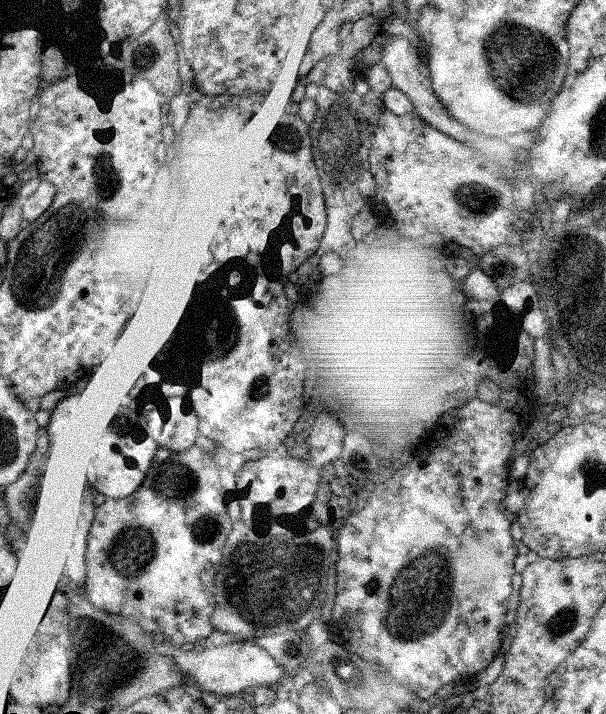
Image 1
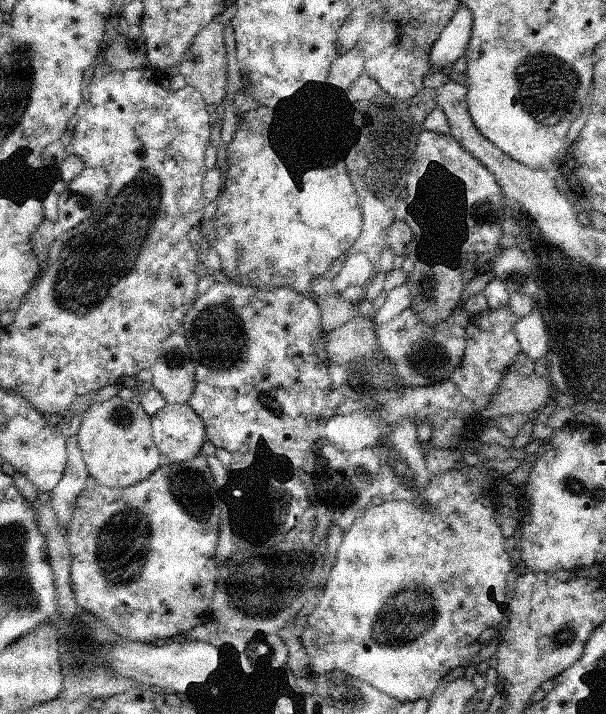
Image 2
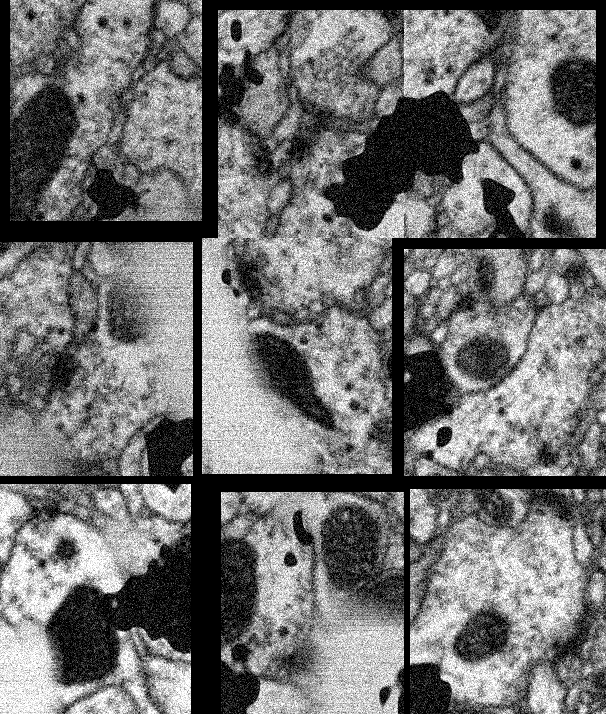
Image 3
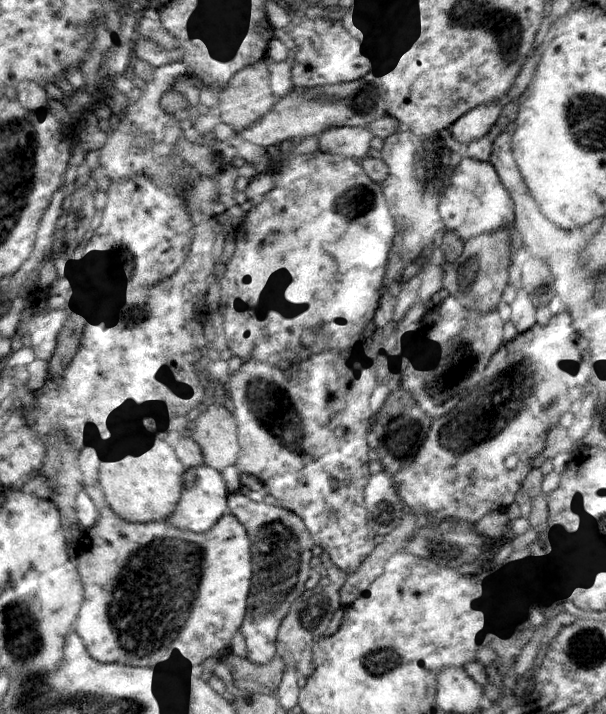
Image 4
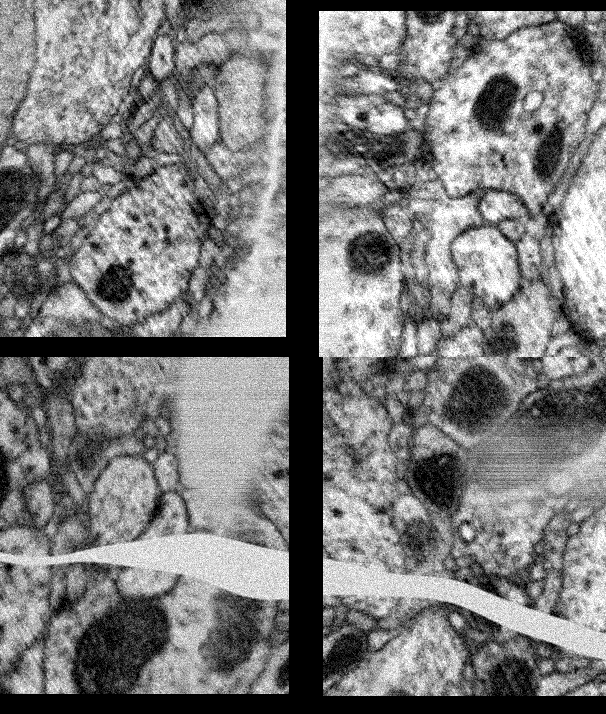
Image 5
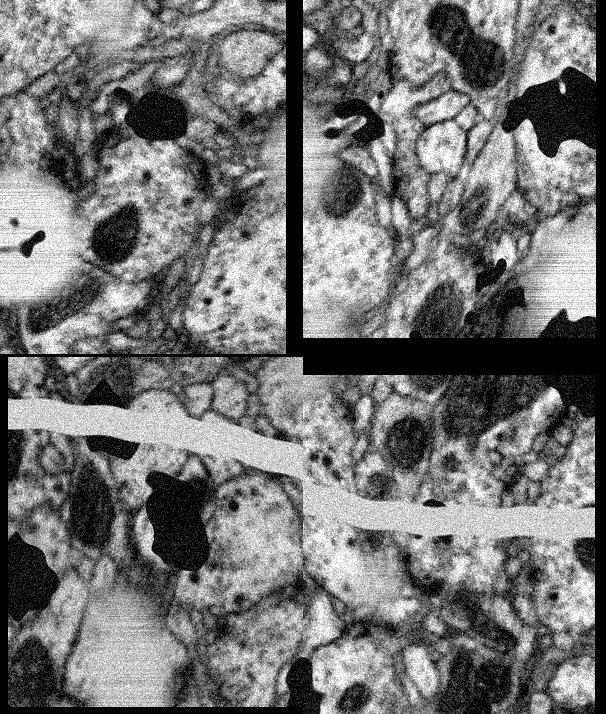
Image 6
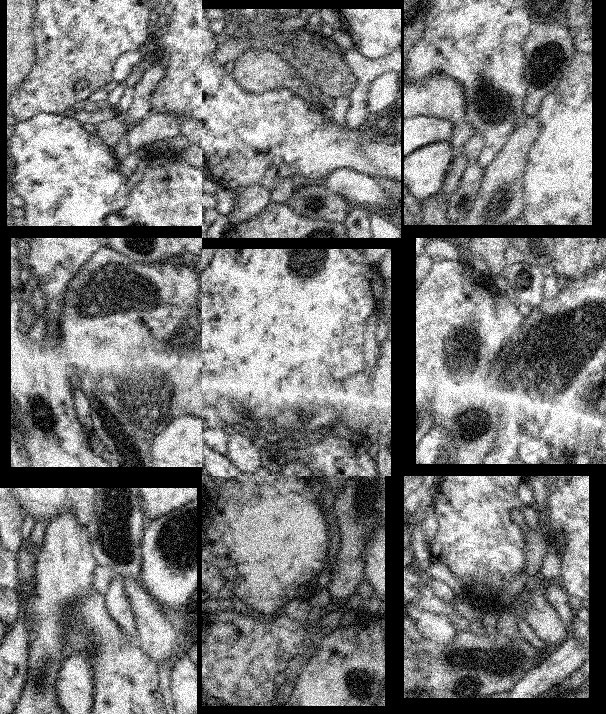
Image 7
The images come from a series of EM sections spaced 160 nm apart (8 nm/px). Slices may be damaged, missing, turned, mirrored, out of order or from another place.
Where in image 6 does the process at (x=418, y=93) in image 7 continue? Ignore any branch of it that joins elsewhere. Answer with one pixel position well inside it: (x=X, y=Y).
(x=409, y=179)

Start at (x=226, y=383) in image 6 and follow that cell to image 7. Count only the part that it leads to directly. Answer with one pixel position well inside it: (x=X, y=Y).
(x=245, y=454)

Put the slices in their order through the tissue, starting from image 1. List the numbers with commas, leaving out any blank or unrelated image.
1, 2, 3, 4, 5, 6, 7

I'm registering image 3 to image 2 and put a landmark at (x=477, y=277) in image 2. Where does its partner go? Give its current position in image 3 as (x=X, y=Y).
(x=528, y=285)

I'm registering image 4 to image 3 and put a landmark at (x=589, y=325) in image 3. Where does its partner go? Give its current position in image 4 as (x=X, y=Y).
(x=546, y=364)

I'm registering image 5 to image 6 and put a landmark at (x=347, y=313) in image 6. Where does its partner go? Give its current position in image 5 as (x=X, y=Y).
(x=377, y=372)

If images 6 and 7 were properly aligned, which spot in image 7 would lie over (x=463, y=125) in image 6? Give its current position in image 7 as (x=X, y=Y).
(x=461, y=154)

